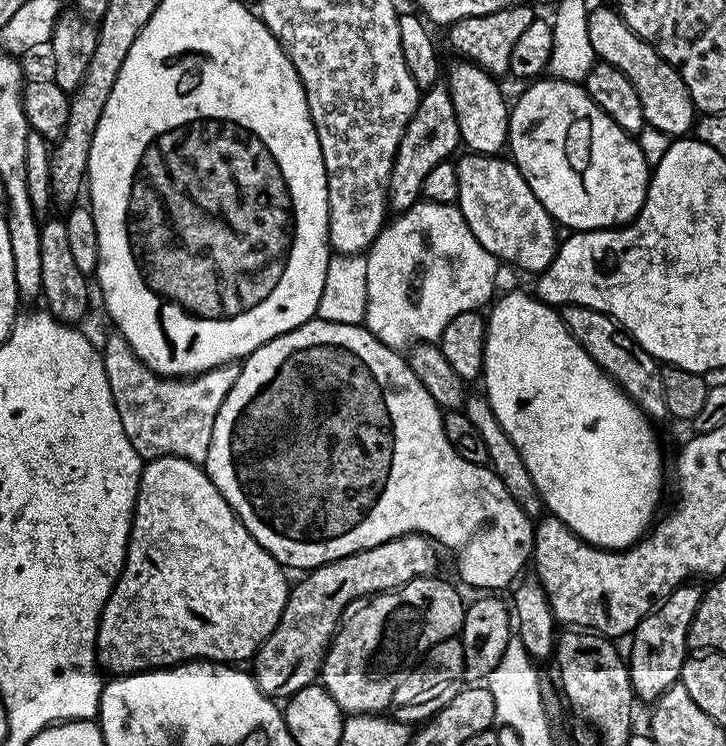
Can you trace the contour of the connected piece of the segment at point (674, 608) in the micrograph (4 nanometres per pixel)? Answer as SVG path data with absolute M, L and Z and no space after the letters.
M689 582L678 586L664 600L661 600L648 615L643 616L635 632L631 633L632 649L626 652L626 663L633 693L647 702L655 702L663 692L670 690L680 679L684 661L690 655L688 627L692 616L698 610L702 588L699 583Z

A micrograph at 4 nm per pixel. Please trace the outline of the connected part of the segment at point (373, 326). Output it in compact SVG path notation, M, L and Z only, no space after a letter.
M416 203L383 228L366 253L363 323L391 348L404 350L417 342L439 341L450 318L483 309L483 304L493 299L496 257L474 238L470 226L463 222L440 224L440 212L441 205Z

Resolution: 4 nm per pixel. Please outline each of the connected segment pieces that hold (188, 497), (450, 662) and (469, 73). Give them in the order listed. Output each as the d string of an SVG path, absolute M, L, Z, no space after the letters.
M177 456L149 460L140 471L124 568L100 615L96 663L117 677L198 660L233 666L244 662L240 660L251 661L282 618L290 591L287 575L281 564L258 546L201 465Z
M453 638L438 642L423 656L419 657L417 668L409 667L398 681L398 690L394 690L394 698L390 705L395 719L403 720L409 725L416 726L427 722L436 715L442 706L454 694L458 694L465 687L464 678L464 642L463 639Z
M456 62L452 69L447 69L446 87L450 98L454 102L454 114L458 118L458 134L461 145L468 152L477 152L479 156L494 156L505 151L508 143L508 114L510 111L509 101L504 101L504 92L499 88L497 77L492 73L479 68L477 64Z

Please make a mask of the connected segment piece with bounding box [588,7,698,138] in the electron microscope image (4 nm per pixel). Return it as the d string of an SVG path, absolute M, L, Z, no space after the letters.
M593 7L588 14L588 29L590 30L590 46L594 46L597 57L603 63L614 66L630 78L634 90L638 90L638 102L642 102L642 114L645 125L671 138L684 138L693 131L698 119L696 107L692 105L690 94L686 90L686 82L658 54L653 44L648 44L620 17L619 11L612 8Z

